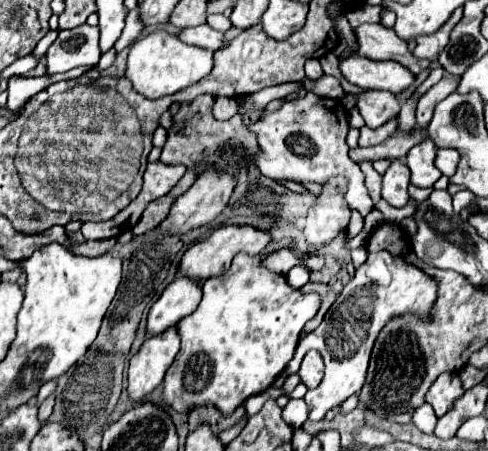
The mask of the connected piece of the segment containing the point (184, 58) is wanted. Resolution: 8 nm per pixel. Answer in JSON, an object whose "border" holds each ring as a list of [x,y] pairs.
{"border":[[[154,31],[142,39],[138,39],[128,53],[128,65],[124,77],[134,85],[134,89],[146,99],[160,99],[166,95],[174,95],[200,79],[204,79],[212,71],[212,51],[186,45],[176,35],[168,31]]]}

